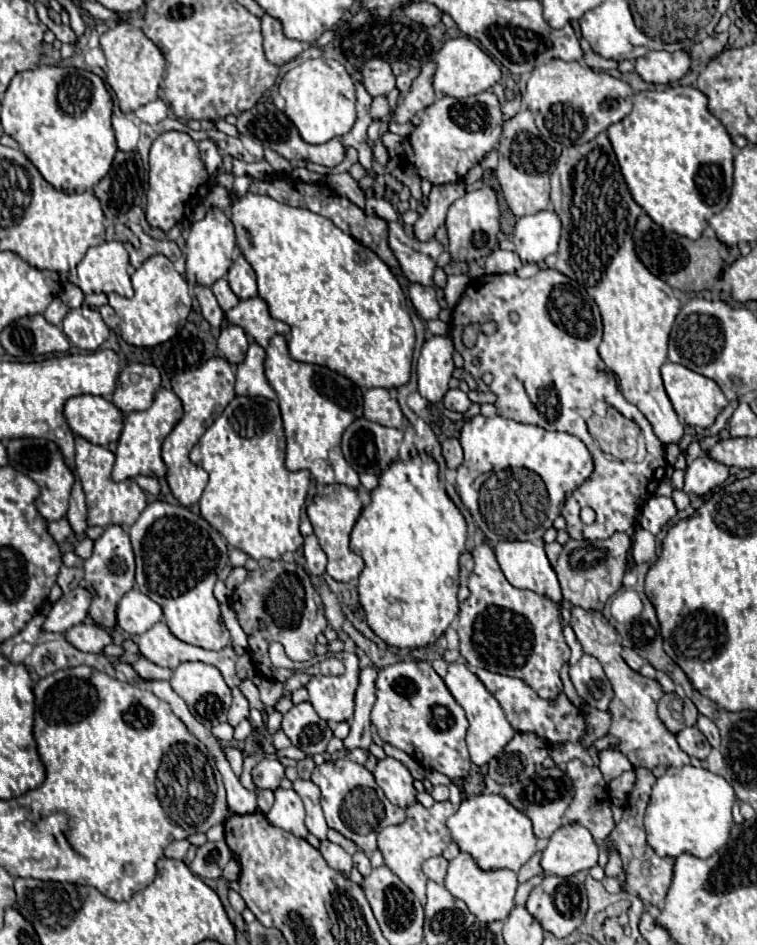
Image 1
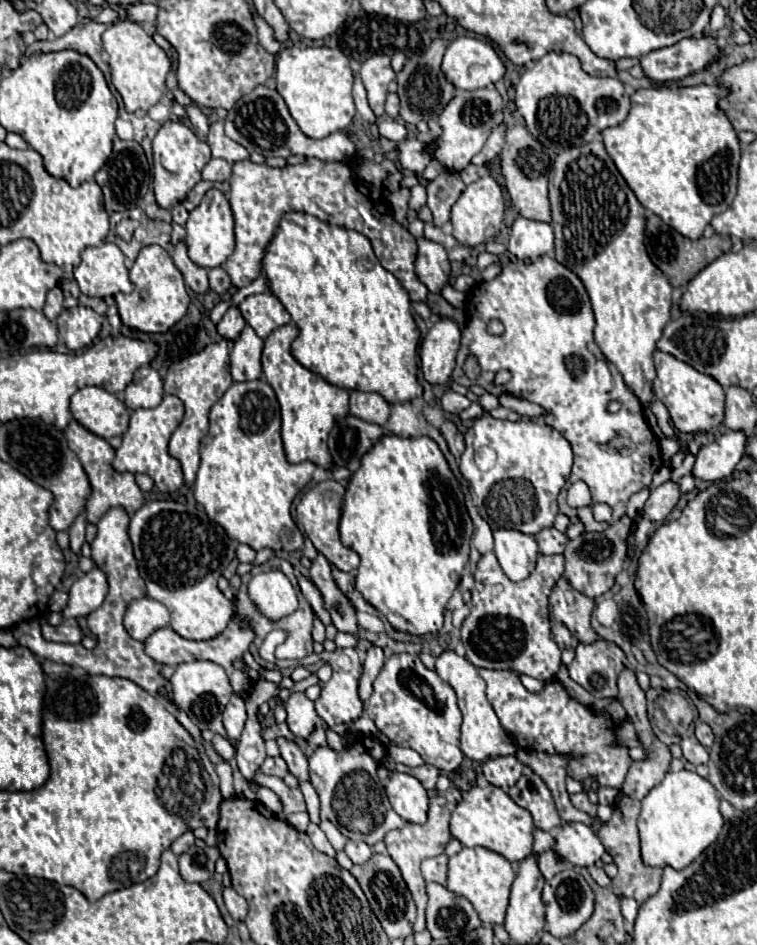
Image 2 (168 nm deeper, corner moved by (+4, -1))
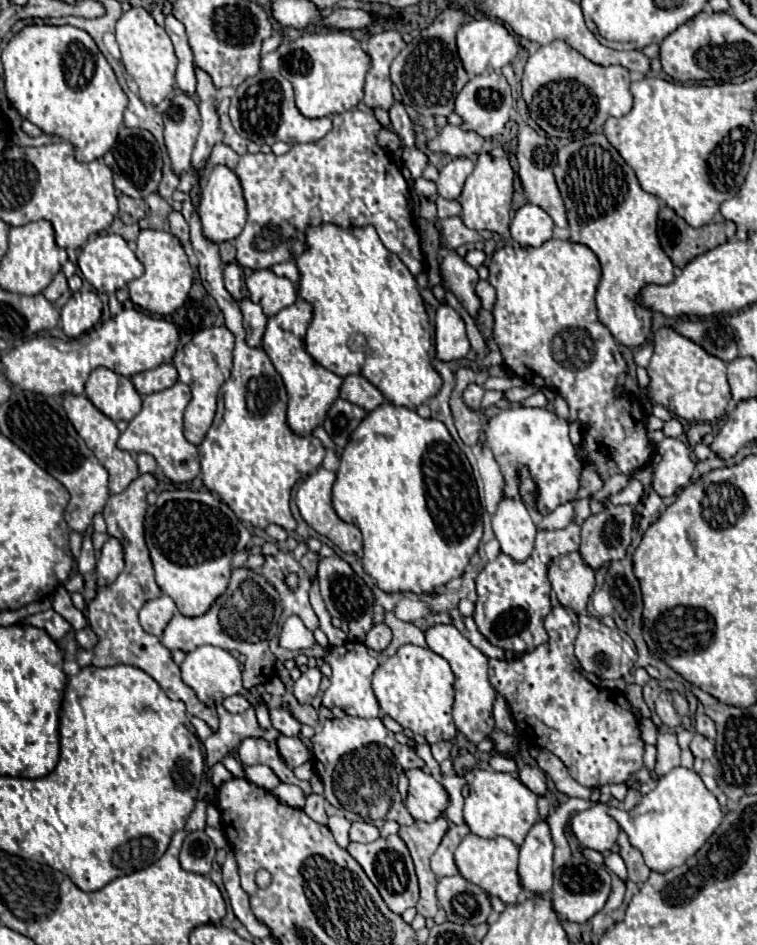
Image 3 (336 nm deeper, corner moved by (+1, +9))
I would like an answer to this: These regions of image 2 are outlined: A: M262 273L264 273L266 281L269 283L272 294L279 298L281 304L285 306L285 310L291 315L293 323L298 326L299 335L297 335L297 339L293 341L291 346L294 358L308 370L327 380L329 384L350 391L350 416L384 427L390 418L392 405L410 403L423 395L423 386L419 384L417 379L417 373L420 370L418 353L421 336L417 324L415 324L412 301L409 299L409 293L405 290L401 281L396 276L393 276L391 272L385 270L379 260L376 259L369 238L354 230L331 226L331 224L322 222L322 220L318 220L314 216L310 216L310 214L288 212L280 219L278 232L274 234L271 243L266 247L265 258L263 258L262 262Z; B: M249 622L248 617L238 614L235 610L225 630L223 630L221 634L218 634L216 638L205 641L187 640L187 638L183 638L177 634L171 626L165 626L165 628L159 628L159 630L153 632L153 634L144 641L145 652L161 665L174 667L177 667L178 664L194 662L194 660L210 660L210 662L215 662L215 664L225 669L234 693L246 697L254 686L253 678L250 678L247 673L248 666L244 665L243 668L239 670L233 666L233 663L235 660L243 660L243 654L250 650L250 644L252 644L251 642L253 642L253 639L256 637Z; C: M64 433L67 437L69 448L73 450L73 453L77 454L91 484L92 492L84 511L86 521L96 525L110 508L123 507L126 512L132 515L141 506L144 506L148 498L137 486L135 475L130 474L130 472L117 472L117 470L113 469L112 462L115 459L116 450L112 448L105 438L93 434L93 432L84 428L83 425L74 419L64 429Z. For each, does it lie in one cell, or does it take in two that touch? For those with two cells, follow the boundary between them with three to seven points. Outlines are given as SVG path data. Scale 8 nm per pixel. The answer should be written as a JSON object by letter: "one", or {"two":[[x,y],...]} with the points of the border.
{"A":{"two":[[350,391],[352,389],[376,391],[391,405]]},"B":"one","C":"one"}

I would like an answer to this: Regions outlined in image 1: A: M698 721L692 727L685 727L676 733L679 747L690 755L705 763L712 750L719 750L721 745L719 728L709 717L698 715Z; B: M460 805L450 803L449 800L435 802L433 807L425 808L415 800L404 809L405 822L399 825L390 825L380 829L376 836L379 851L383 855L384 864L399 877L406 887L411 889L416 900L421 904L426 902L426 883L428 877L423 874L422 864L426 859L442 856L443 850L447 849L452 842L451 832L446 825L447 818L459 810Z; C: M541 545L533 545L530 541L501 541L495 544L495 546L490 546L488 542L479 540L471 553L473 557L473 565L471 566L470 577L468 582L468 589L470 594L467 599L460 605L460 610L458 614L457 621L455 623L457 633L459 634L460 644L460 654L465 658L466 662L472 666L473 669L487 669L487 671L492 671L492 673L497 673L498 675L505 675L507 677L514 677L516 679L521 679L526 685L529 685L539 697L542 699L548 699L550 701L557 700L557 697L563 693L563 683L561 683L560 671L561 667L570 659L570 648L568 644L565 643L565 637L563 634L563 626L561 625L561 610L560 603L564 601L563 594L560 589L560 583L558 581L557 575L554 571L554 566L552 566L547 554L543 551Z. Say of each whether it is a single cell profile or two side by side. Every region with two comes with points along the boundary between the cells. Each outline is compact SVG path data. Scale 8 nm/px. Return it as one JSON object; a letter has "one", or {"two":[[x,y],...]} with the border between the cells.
{"A":{"two":[[696,724],[695,726],[706,738],[712,749]]},"B":"one","C":{"two":[[493,547],[494,555],[502,574],[514,586],[533,590],[559,603]]}}

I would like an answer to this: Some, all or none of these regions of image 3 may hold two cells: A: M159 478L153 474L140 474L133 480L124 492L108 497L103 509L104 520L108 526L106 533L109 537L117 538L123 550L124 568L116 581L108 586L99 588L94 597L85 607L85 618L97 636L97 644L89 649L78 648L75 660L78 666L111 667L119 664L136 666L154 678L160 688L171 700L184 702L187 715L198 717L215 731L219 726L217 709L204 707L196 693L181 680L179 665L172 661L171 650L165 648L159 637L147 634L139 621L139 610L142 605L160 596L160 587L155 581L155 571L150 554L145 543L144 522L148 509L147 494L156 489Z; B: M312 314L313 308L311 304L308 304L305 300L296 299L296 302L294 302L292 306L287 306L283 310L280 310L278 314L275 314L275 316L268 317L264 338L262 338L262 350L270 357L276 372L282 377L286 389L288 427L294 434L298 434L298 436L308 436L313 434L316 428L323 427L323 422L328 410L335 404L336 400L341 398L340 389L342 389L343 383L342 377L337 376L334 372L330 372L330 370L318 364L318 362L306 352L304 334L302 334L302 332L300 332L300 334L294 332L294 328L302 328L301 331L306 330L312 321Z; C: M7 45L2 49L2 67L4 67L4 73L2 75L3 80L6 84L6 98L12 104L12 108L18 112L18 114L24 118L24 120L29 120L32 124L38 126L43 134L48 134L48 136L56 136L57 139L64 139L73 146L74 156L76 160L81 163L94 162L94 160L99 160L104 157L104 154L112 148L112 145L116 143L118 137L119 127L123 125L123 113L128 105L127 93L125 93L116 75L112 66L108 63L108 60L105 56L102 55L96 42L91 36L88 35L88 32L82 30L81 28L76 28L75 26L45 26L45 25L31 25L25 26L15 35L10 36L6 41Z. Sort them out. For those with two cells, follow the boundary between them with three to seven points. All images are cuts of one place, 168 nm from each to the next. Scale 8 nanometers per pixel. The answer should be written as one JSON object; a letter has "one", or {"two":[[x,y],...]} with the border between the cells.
{"A":"one","B":"one","C":"one"}

